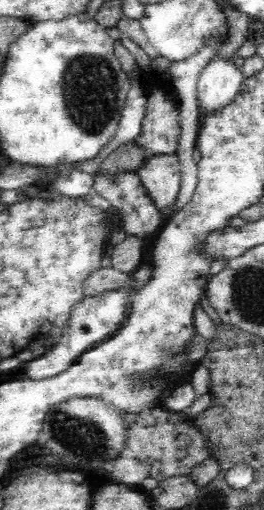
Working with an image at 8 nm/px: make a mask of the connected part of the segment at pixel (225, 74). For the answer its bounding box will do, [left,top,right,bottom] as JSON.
[197,57,245,116]

